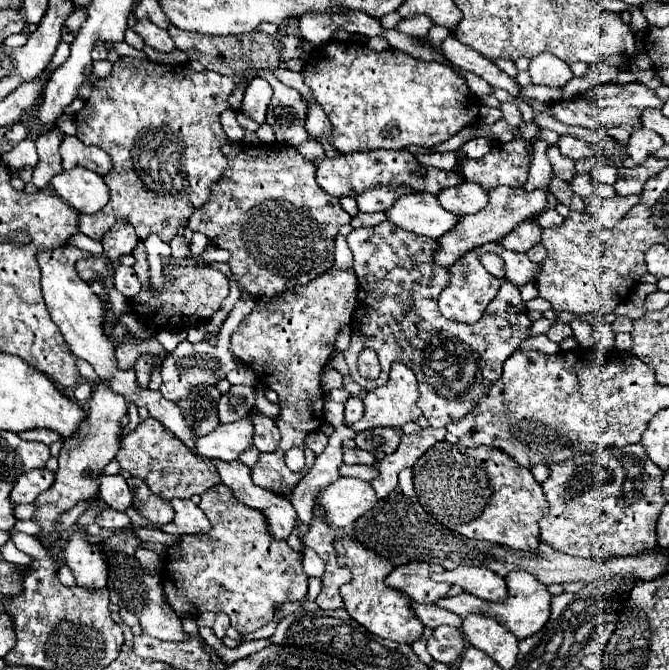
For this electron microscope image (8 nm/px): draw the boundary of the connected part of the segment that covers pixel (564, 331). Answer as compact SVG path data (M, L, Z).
M554 323L554 325L548 329L546 337L548 337L550 341L556 341L556 343L560 343L562 339L566 339L566 337L572 337L572 329L570 329L570 325L566 325L566 323Z

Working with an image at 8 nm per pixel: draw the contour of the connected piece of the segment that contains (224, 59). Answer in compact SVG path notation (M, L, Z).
M168 25L168 33L174 39L178 49L188 51L190 59L198 59L210 71L218 71L222 75L234 77L236 89L228 99L228 103L234 111L240 107L242 97L244 97L244 85L240 87L240 73L244 69L268 69L268 67L280 65L278 53L272 47L272 39L260 31L254 31L248 35L238 35L238 37L202 37L202 33L186 33L186 29L174 29L174 25Z

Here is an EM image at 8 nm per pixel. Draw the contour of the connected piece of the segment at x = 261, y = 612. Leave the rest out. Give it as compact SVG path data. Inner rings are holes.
M226 485L208 489L202 495L200 509L212 523L212 531L206 535L186 535L182 543L168 549L162 569L162 587L166 601L176 613L200 615L206 611L222 611L230 617L232 627L238 633L252 633L274 619L274 607L284 601L302 601L308 591L308 575L302 569L304 553L292 549L286 541L274 541L266 533L266 515L258 509L246 509L242 501L234 497Z

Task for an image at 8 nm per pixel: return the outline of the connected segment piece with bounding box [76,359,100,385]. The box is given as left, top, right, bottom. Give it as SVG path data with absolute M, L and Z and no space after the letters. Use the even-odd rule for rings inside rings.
M76 359L76 369L78 369L78 373L80 373L80 377L84 379L84 381L90 381L90 383L98 383L98 375L94 373L94 369L92 369L92 365L90 363L86 363L86 361L82 361L82 359Z

